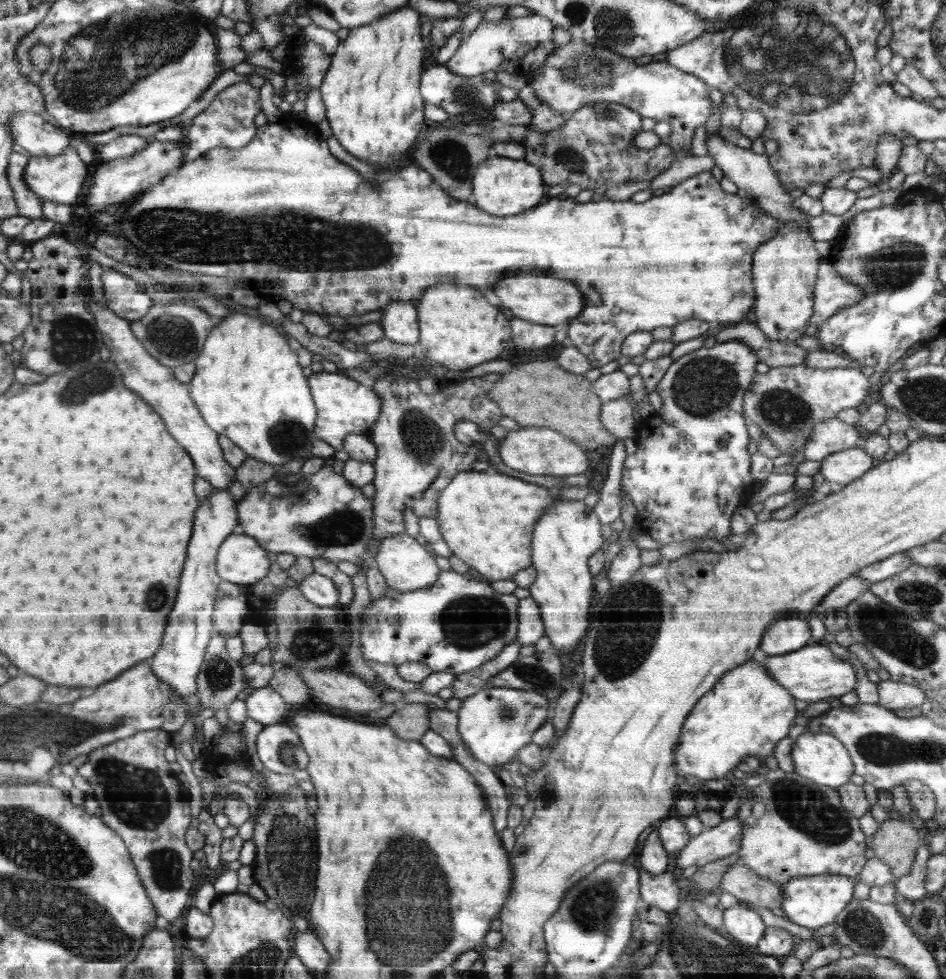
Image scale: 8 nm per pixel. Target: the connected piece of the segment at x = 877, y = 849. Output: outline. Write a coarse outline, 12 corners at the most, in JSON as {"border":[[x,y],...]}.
{"border":[[888,819],[872,835],[869,852],[895,878],[912,868],[922,842],[919,827]]}

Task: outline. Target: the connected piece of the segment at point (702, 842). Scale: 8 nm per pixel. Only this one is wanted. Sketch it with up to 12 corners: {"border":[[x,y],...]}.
{"border":[[736,816],[692,837],[679,850],[677,871],[737,852]]}

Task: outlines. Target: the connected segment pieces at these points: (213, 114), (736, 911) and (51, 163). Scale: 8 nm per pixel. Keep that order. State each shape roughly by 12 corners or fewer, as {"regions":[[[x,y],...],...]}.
{"regions":[[[259,91],[218,92],[192,119],[185,162],[214,147],[239,149],[257,131]],[[739,904],[723,909],[734,942],[755,946],[764,936],[759,913]],[[70,145],[34,156],[23,179],[41,200],[70,204],[89,164]]]}

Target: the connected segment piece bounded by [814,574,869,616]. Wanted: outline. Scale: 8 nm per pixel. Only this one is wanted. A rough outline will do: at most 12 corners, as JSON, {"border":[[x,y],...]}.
{"border":[[857,574],[837,584],[814,614],[848,606],[869,584]]}

